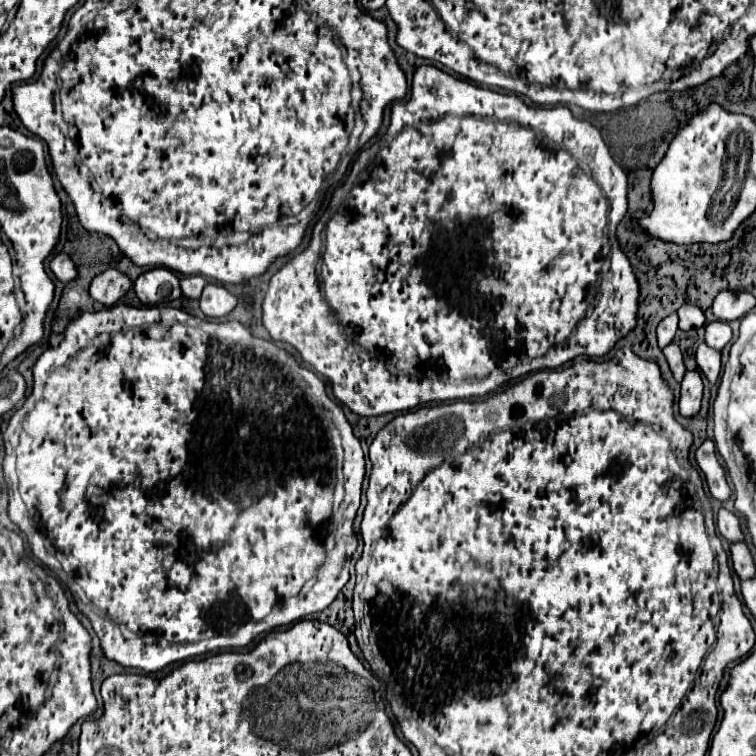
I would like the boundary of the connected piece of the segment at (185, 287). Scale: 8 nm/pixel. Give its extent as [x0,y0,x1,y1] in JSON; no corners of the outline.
[180,277,206,299]

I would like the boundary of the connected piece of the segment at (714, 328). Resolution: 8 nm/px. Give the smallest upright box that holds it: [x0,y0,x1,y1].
[706,321,732,351]

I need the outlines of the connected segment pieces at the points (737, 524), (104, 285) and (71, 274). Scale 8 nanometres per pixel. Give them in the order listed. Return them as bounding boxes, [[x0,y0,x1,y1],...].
[[716,507,744,543],[90,269,132,307],[50,253,76,283]]

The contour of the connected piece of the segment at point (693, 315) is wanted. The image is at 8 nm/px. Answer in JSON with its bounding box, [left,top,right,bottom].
[678,305,704,331]

